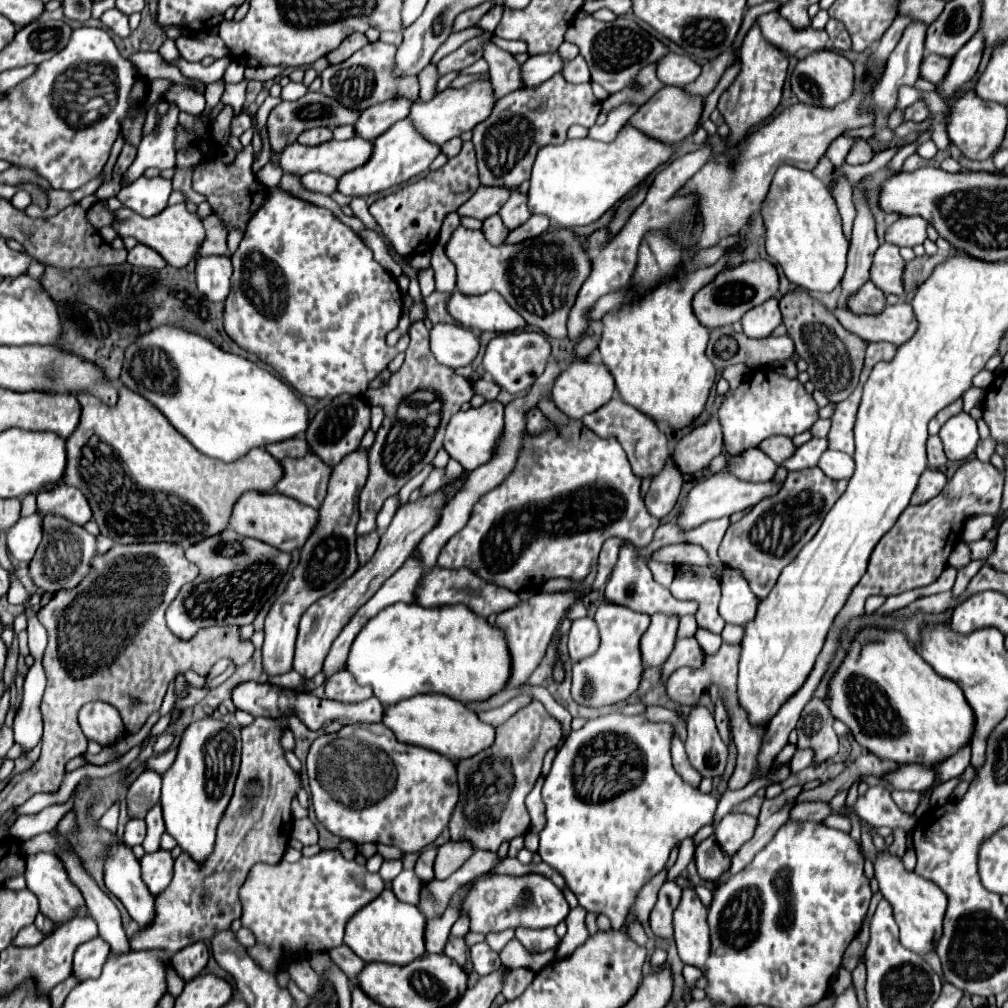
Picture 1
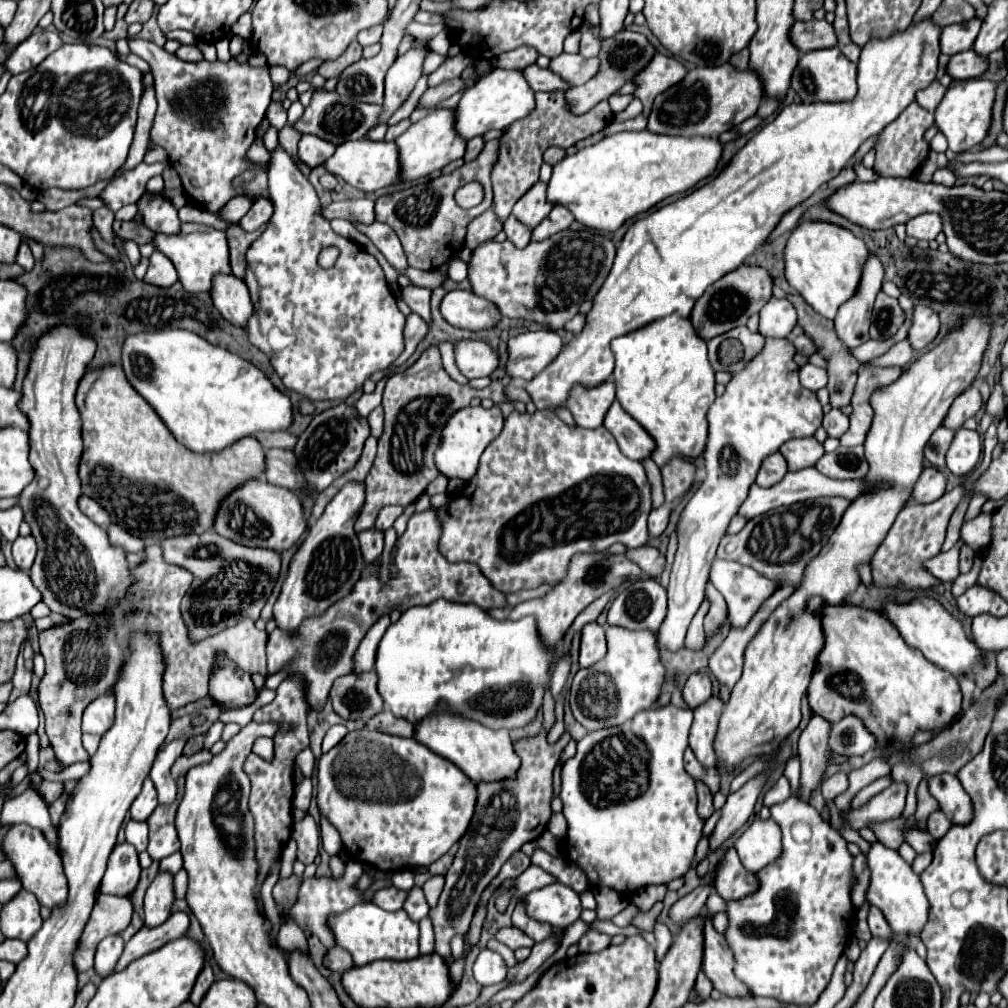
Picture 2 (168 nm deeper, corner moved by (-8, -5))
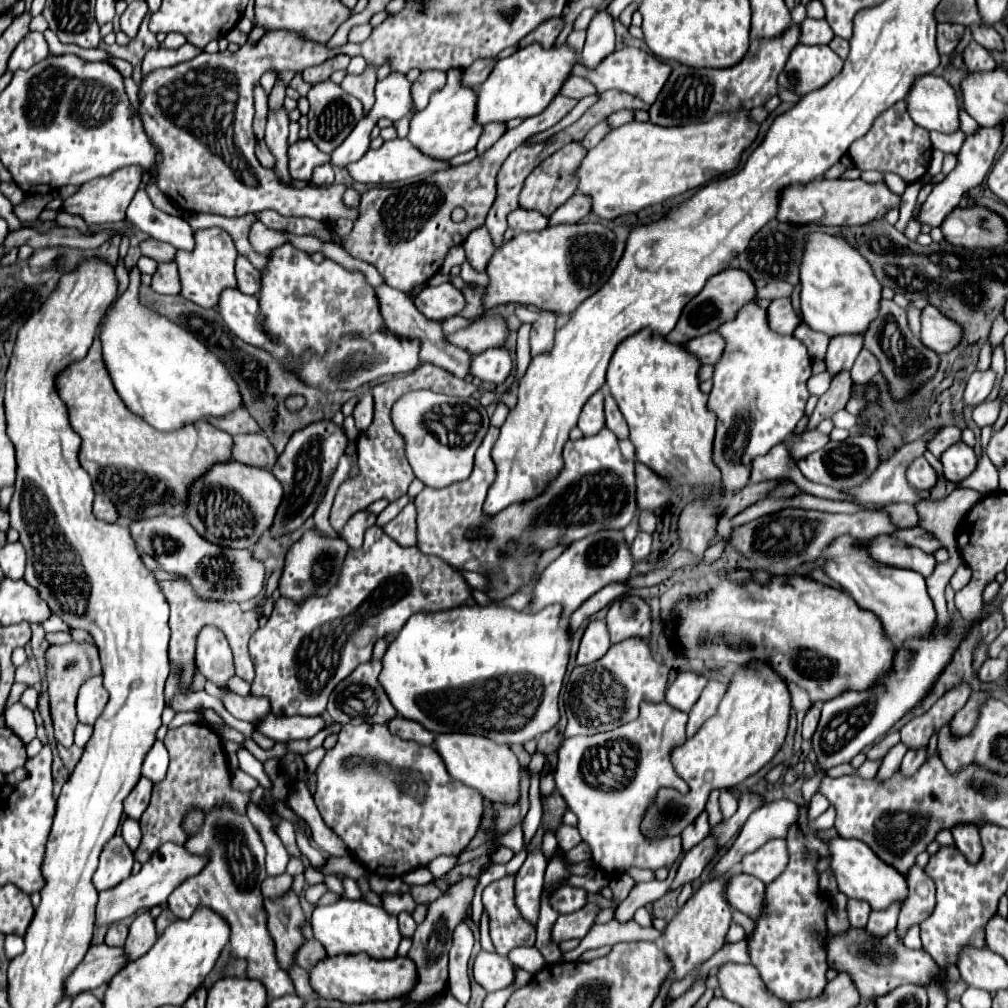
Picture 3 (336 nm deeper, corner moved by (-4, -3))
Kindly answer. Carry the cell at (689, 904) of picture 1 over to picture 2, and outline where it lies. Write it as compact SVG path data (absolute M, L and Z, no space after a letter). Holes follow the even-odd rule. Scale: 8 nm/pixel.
M706 923L704 933L704 963L702 971L708 975L708 979L714 983L714 989L718 989L726 997L748 997L750 989L738 977L734 975L734 955L726 943L726 939L716 933L716 929Z

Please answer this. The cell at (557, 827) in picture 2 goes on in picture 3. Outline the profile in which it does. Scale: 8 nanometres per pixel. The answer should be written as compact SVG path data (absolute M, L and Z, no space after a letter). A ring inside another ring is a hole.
M560 823L556 827L556 839L558 839L558 847L562 851L570 851L572 847L576 847L580 843L578 829L572 827L572 825L566 825L566 823Z

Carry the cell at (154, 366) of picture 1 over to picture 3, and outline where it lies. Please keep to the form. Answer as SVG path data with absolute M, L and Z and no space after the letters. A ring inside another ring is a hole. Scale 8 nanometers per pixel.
M130 269L128 291L108 309L102 321L102 351L112 383L130 411L158 431L178 431L210 417L244 409L232 373L190 331L138 303L140 269Z

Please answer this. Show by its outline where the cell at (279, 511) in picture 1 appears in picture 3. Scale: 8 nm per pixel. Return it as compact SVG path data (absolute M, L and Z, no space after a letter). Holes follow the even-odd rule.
M238 461L218 463L192 485L186 519L210 543L232 549L252 549L258 539L272 529L282 497L280 481L270 471L248 467Z

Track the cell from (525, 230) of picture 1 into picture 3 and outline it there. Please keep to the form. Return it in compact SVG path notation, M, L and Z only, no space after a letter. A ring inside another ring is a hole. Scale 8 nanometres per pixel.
M572 195L572 199L568 199L564 205L560 205L548 219L548 225L560 225L560 223L576 223L582 217L586 217L590 213L590 199L586 195Z

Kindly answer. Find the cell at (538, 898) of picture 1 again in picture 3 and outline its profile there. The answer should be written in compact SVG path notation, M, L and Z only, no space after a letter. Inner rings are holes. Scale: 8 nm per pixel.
M564 885L564 887L558 887L556 891L552 891L552 907L556 907L556 911L560 915L574 913L584 905L586 905L586 891L584 889Z

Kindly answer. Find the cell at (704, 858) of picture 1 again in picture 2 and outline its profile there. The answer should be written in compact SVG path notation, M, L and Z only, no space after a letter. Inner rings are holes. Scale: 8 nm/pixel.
M730 849L718 865L716 871L716 893L726 901L738 901L756 893L760 881L756 873L746 871L738 859L738 853Z

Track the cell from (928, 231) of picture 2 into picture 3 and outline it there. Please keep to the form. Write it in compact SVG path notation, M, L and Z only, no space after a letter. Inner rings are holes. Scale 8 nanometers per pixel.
M984 127L984 129L980 129L976 135L968 135L968 137L964 139L964 145L962 145L960 153L958 153L958 165L956 165L956 169L954 169L952 173L948 173L942 183L936 183L936 187L932 189L932 193L928 195L928 199L920 205L920 209L918 209L918 213L916 213L914 219L916 219L920 225L940 227L940 223L944 221L944 217L960 203L962 195L964 195L968 189L976 187L976 185L980 185L980 183L984 181L986 173L988 173L990 167L992 167L992 161L994 161L994 155L996 155L996 151L998 151L1000 141L1002 141L1002 129L1000 129L1000 127L994 127L994 129L986 129L986 127Z

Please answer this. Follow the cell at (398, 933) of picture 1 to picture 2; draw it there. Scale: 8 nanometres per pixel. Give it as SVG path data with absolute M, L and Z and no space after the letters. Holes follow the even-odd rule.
M360 903L348 911L332 913L326 921L328 929L334 933L334 941L338 947L346 949L352 955L354 965L366 965L378 959L394 959L406 961L418 957L418 923L408 921L404 909L396 913L388 913L374 903Z

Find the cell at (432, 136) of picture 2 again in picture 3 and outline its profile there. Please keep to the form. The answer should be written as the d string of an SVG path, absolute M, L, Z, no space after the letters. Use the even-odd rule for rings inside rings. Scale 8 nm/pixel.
M448 69L446 85L430 97L426 109L416 113L410 119L408 141L432 159L452 159L458 153L466 153L476 147L482 127L474 121L476 111L476 93L464 85L460 85L460 69Z

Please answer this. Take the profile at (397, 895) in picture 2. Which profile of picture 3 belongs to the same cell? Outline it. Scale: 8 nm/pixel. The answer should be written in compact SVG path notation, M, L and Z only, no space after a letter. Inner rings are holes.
M380 893L380 899L382 899L382 907L392 915L398 915L400 911L412 913L416 907L416 901L412 899L410 893Z

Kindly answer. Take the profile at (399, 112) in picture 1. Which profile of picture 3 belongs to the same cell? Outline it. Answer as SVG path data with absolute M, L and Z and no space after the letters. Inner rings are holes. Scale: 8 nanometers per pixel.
M478 59L476 63L472 63L464 73L462 73L462 85L464 87L480 87L482 81L490 75L494 67L494 59Z

